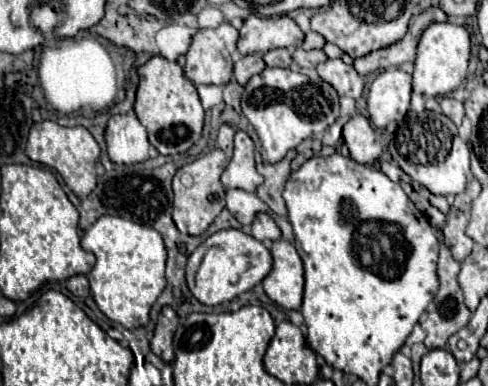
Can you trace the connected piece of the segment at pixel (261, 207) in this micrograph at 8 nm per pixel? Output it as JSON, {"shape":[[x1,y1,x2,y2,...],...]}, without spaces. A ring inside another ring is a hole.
{"shape":[[229,189,227,191,227,209,245,227,251,225,253,217,259,211,269,211,269,207,255,193,247,193,243,189]]}

